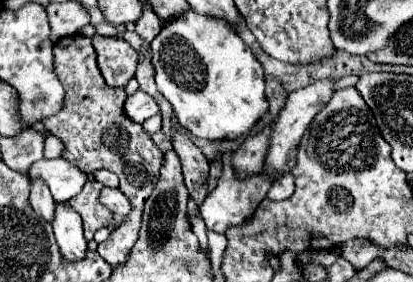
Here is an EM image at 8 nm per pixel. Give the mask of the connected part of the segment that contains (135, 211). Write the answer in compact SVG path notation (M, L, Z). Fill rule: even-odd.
M73 35L57 41L55 45L55 69L59 75L59 81L65 87L65 107L57 117L51 117L49 121L43 121L43 125L49 129L51 135L55 135L65 151L63 157L77 165L79 169L87 169L89 173L97 169L109 169L119 177L119 191L129 199L131 213L127 219L117 225L109 239L97 245L97 253L111 265L119 265L129 257L129 249L137 241L137 229L141 227L141 213L143 203L153 191L159 169L163 165L163 153L159 147L151 141L151 137L143 131L139 123L133 123L123 113L123 103L127 99L123 89L113 89L105 85L101 71L95 61L95 49L91 45L91 39L83 35Z

